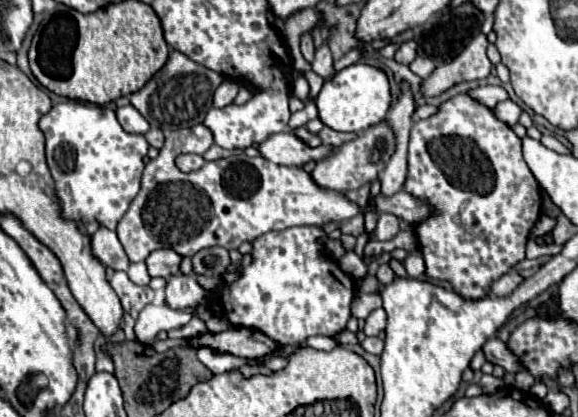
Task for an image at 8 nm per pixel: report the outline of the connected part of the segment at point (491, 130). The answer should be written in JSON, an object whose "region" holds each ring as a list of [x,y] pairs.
{"region":[[[458,94],[438,106],[438,112],[426,120],[418,120],[410,132],[408,176],[404,190],[414,198],[426,200],[434,214],[414,226],[416,244],[426,264],[426,276],[446,280],[464,300],[480,300],[492,294],[490,286],[512,266],[524,260],[526,240],[532,226],[540,218],[542,198],[540,186],[524,164],[520,138],[512,128],[500,122],[490,108],[476,104],[468,94]]]}

